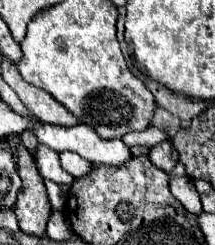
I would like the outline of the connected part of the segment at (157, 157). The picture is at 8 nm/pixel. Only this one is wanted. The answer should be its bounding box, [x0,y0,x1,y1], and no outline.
[149,141,179,173]

